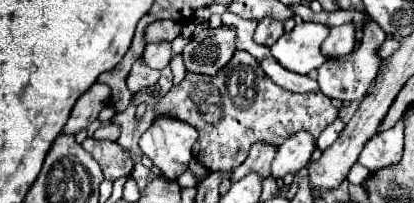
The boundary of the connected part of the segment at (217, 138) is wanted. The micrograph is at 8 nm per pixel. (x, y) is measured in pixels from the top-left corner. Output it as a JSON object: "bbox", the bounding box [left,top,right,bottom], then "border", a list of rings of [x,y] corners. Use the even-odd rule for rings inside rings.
{"bbox":[157,51,337,171],"border":[[[237,51],[233,61],[229,61],[229,65],[225,65],[215,77],[189,71],[157,105],[157,115],[177,115],[199,131],[193,155],[211,171],[239,167],[247,159],[249,147],[257,141],[281,145],[301,129],[319,137],[319,133],[337,119],[329,97],[323,93],[301,95],[281,89],[265,77],[257,59],[245,51]]]}

